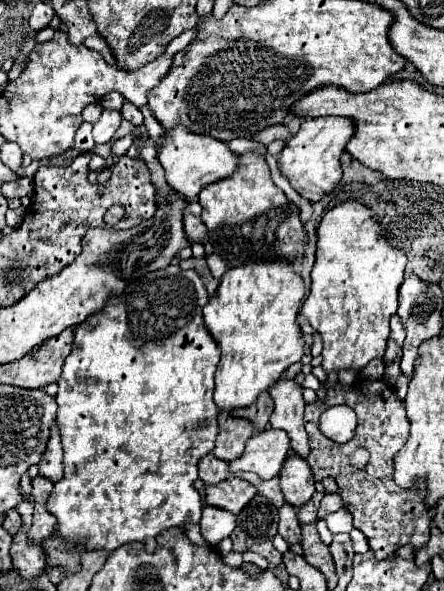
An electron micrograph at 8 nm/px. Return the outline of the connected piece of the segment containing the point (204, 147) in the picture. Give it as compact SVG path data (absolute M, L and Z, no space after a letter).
M176 126L164 134L158 160L166 172L166 182L184 198L196 198L204 186L230 176L240 166L240 154L232 152L226 142L220 142L212 136L194 134L184 126Z

